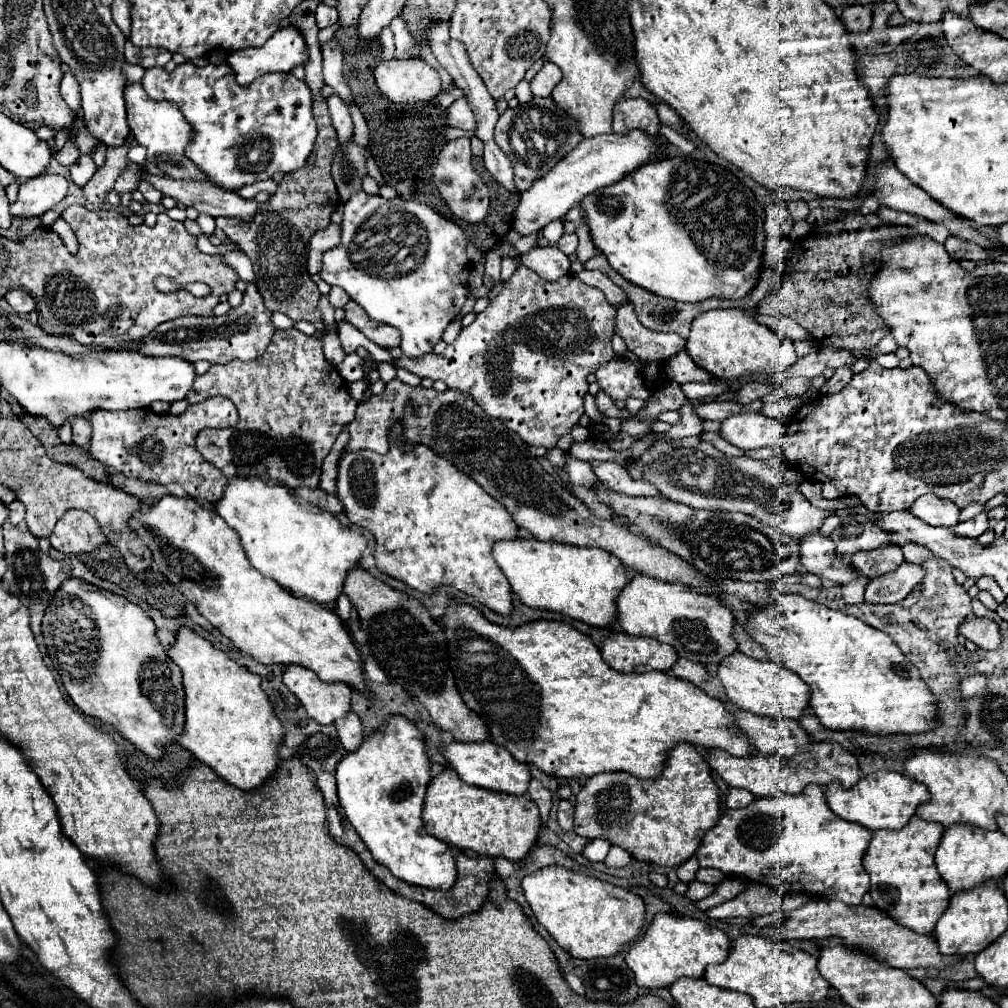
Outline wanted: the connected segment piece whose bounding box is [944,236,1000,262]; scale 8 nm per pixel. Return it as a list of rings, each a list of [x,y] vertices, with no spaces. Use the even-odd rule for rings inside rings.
[[[950,236],[946,240],[946,252],[954,258],[954,260],[974,260],[974,262],[980,262],[980,260],[992,260],[992,258],[1000,258],[1000,252],[998,250],[984,250],[982,246],[974,244],[974,242],[964,242],[956,236]]]

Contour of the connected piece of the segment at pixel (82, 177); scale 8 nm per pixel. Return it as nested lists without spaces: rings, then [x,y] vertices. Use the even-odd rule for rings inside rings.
[[[88,154],[80,156],[80,158],[70,166],[70,178],[72,178],[72,182],[74,182],[76,186],[80,186],[80,188],[90,182],[90,178],[94,176],[94,172],[96,172],[96,164],[94,164],[92,156],[88,156]]]

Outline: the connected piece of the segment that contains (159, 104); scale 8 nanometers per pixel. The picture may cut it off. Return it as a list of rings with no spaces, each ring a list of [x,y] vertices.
[[[126,82],[124,90],[126,112],[128,112],[128,126],[134,140],[140,146],[148,148],[148,160],[156,162],[158,168],[170,178],[198,178],[206,180],[206,176],[184,156],[186,142],[190,142],[190,124],[182,118],[178,106],[168,100],[154,100],[146,94],[140,82]]]

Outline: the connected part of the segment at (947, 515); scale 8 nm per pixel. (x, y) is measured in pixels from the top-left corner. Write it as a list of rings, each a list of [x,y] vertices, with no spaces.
[[[924,494],[920,498],[916,498],[916,502],[908,508],[910,514],[914,514],[916,518],[924,520],[930,526],[956,526],[958,524],[958,514],[960,508],[954,506],[954,502],[946,502],[934,494]]]

